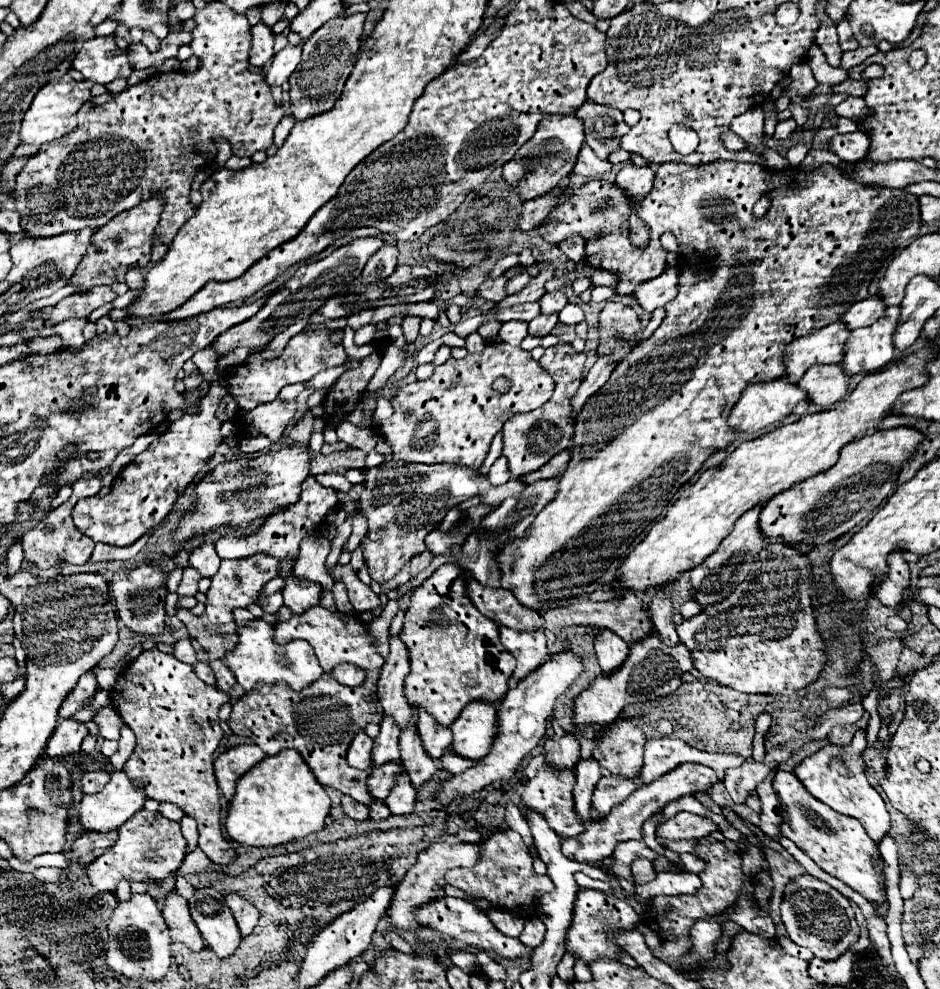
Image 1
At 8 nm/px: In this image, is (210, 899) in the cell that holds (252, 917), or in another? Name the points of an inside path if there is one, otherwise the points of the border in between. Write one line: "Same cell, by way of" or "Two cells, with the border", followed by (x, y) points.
Two cells, with the border (223, 893), (226, 904), (230, 907), (243, 937)

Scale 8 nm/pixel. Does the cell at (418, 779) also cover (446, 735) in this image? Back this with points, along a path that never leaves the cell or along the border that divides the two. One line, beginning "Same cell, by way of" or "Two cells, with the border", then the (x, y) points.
Two cells, with the border (420, 710), (418, 720), (418, 732), (420, 733), (423, 742), (423, 747), (426, 749), (426, 752), (429, 752), (430, 756), (435, 761), (438, 762)

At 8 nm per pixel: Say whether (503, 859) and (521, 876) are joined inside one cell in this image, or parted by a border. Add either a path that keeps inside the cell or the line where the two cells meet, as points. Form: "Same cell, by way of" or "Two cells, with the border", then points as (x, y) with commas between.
Same cell, by way of (527, 865), (525, 872)

